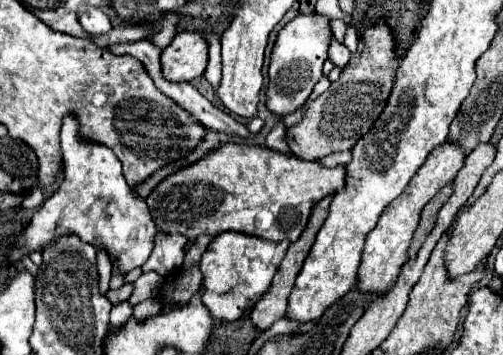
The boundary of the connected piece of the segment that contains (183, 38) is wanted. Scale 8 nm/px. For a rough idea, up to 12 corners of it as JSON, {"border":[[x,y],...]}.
{"border":[[180,31],[160,55],[168,81],[192,81],[208,63],[208,43]]}

